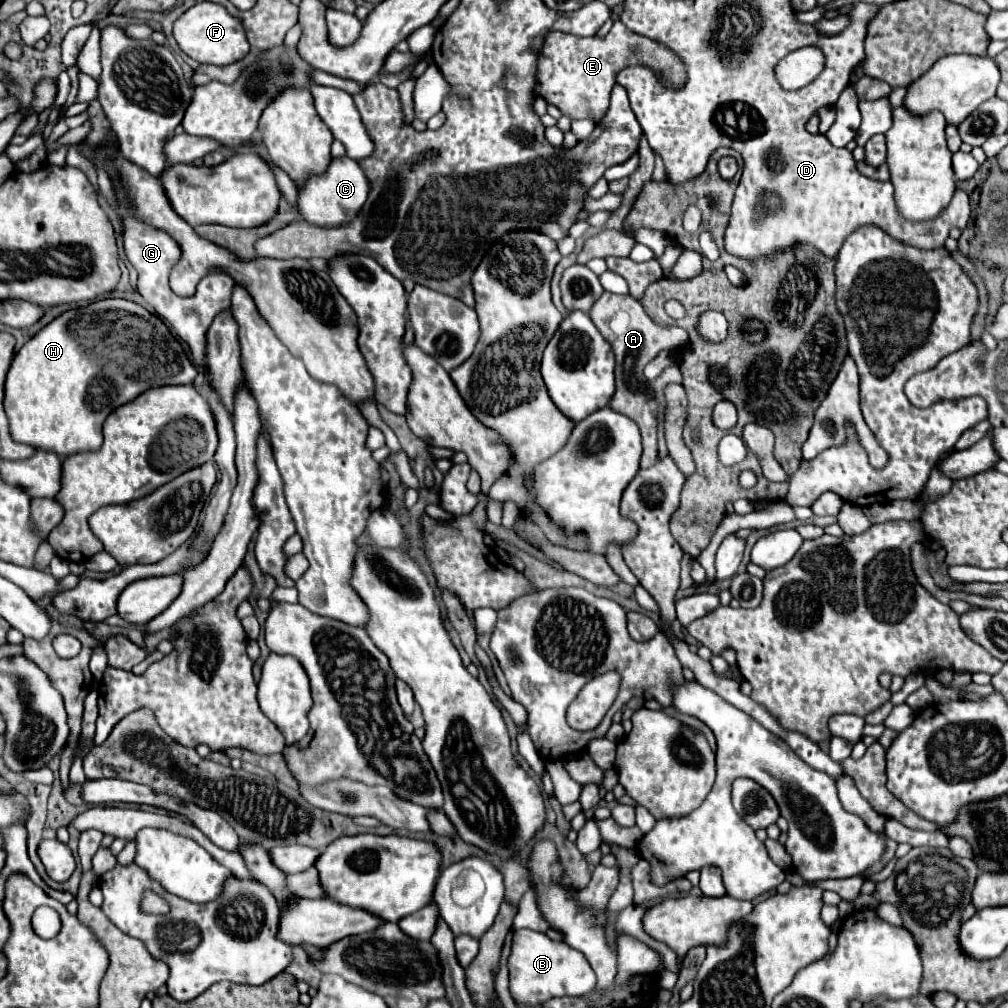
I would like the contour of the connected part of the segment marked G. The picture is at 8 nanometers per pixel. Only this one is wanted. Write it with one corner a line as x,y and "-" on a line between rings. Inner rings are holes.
115,184
115,198
117,198
117,206
123,214
123,222
125,222
125,236
123,236
123,250
127,260
131,262
131,266
137,270
139,274
139,284
137,290
139,294
155,308
155,312
165,318
175,334
187,342
187,346
193,352
193,362
201,368
201,350
205,350
205,330
209,330
213,318
217,314
221,314
221,310
229,310
231,308
231,292
233,292
233,280
219,272
219,274
207,274
199,284
197,284
197,292
195,296
189,298
181,298
177,296
171,288
169,288
169,272
173,268
173,264
177,264
179,260
179,246
177,242
173,242
173,238
169,238
169,234
165,234
163,230
157,230
153,226
147,226
143,222
139,222
133,212
127,208
125,204
125,194
123,190

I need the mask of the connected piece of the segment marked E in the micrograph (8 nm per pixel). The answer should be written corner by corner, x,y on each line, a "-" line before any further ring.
619,20
613,24
605,38
577,38
565,32
549,32
537,58
537,84
533,94
543,98
547,104
557,106
561,114
569,116
571,120
591,118
601,122
609,108
609,94
615,84
615,76
633,62
645,62
647,66
653,66
653,71
661,76
667,88
682,88
687,75
681,62
677,62
677,58
673,58
665,46
657,46
657,42
649,38
631,34
633,32

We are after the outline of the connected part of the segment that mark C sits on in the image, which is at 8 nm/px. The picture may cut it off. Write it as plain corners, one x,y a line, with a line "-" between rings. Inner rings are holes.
333,158
325,178
309,178
305,190
299,190
299,212
317,228
341,228
361,212
369,196
369,180
361,166
351,158

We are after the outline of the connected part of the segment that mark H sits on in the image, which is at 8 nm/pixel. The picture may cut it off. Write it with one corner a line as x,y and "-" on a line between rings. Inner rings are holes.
99,300
85,308
69,310
39,330
15,354
5,382
5,412
13,440
51,450
61,458
85,450
99,450
103,444
101,424
119,406
135,400
141,392
167,386
191,384
197,368
189,362
183,346
165,326
165,322
129,300

